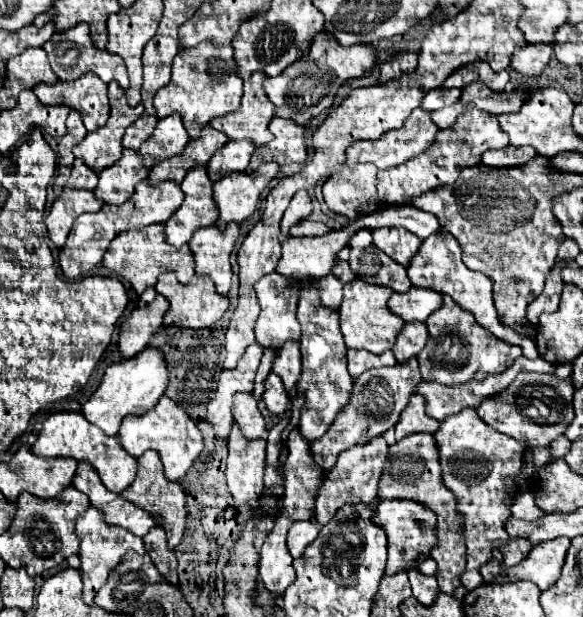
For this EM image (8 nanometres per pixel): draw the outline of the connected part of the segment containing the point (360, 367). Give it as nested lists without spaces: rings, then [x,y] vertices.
[[[349,349],[347,351],[347,363],[349,363],[349,373],[353,379],[357,379],[363,371],[371,367],[381,367],[381,365],[395,365],[395,357],[391,351],[385,351],[381,355],[373,355],[365,349]]]

